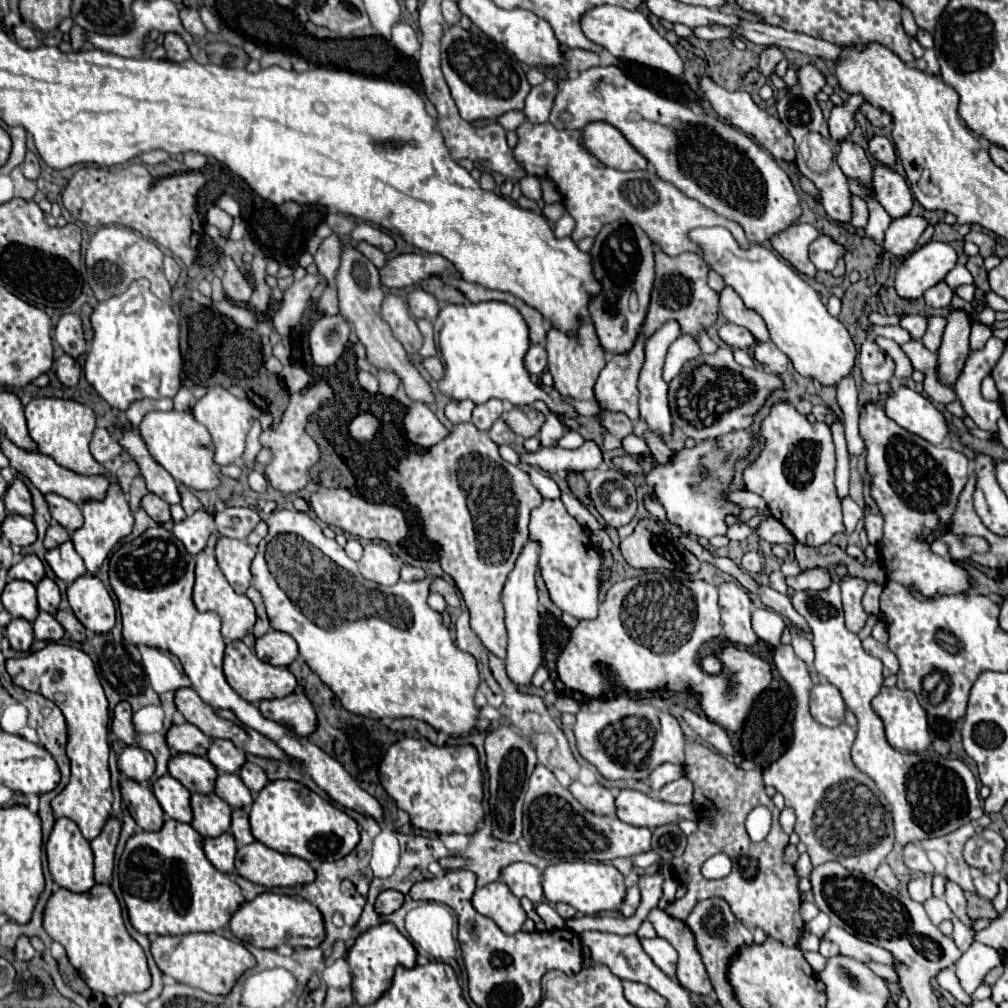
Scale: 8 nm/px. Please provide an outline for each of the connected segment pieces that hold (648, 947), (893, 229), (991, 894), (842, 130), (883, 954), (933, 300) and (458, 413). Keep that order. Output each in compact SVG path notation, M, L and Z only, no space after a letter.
M640 938L640 944L642 944L644 952L652 958L652 962L656 966L660 966L660 970L664 974L674 978L676 960L678 960L678 954L676 954L674 946L664 938Z
M908 214L892 220L890 228L886 230L884 250L888 250L894 256L908 256L928 226L930 222L924 216Z
M978 874L978 876L974 878L974 886L976 886L978 896L982 896L982 898L994 900L994 898L998 896L998 882L996 882L996 878L992 878L992 876Z
M852 100L846 102L844 106L836 106L828 118L828 126L830 126L830 136L838 142L846 140L850 136L850 132L854 130L854 112L856 112L858 104L854 104Z
M830 926L830 930L826 932L826 938L832 940L838 946L838 952L844 956L850 956L854 960L860 962L878 962L878 964L886 964L886 966L894 966L896 962L892 962L892 954L888 954L888 950L874 946L870 942L864 942L852 934L848 934L846 930L838 928L838 926Z
M938 282L936 286L932 286L930 290L924 292L924 300L932 308L946 308L946 306L950 306L952 296L954 296L954 292L950 290L950 286L946 282Z
M450 400L450 402L446 404L446 418L448 418L452 424L470 422L472 408L474 408L474 402L472 402L472 400L460 400L460 402L452 402L452 400Z

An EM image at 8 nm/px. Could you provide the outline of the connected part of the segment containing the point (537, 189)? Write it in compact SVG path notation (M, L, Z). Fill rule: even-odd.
M524 176L520 180L520 186L522 186L522 194L526 198L532 198L532 200L540 200L542 198L542 186L540 186L540 178L536 176Z

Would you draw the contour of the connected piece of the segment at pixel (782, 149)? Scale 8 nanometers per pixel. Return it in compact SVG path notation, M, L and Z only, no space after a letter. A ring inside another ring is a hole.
M702 78L700 84L702 84L702 90L704 90L706 98L710 100L712 108L714 108L728 124L732 124L734 128L738 128L738 130L746 132L748 136L752 136L752 138L754 138L756 142L760 142L760 144L764 146L764 150L768 150L776 160L784 160L788 166L794 166L794 164L796 164L794 138L790 136L790 132L786 130L786 126L780 122L780 118L770 116L768 112L764 112L762 108L758 108L758 106L754 104L754 100L750 98L748 92L740 92L740 90L728 92L728 90L716 86L710 78Z

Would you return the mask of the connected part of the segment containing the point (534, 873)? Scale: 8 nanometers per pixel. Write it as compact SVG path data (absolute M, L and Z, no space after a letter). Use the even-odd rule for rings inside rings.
M514 862L512 866L506 866L502 870L502 880L510 886L510 890L518 898L526 896L532 900L532 904L538 904L540 900L544 900L542 870L528 862Z

